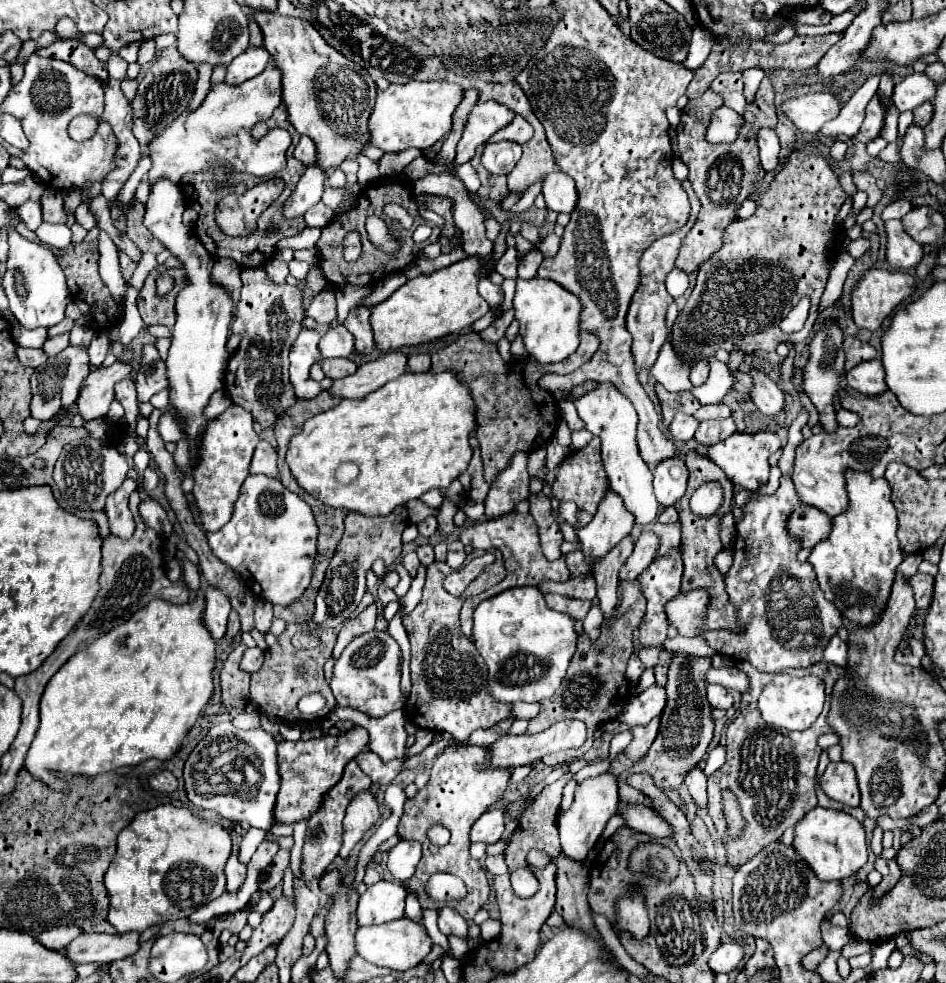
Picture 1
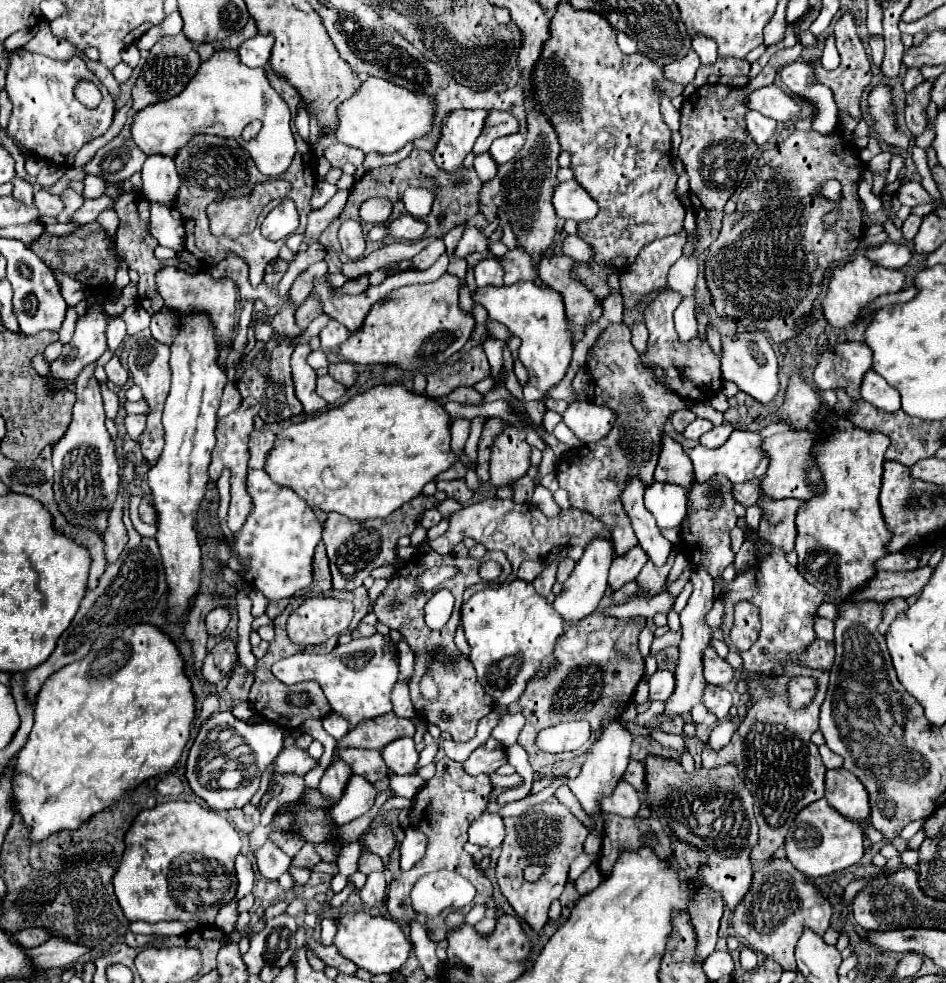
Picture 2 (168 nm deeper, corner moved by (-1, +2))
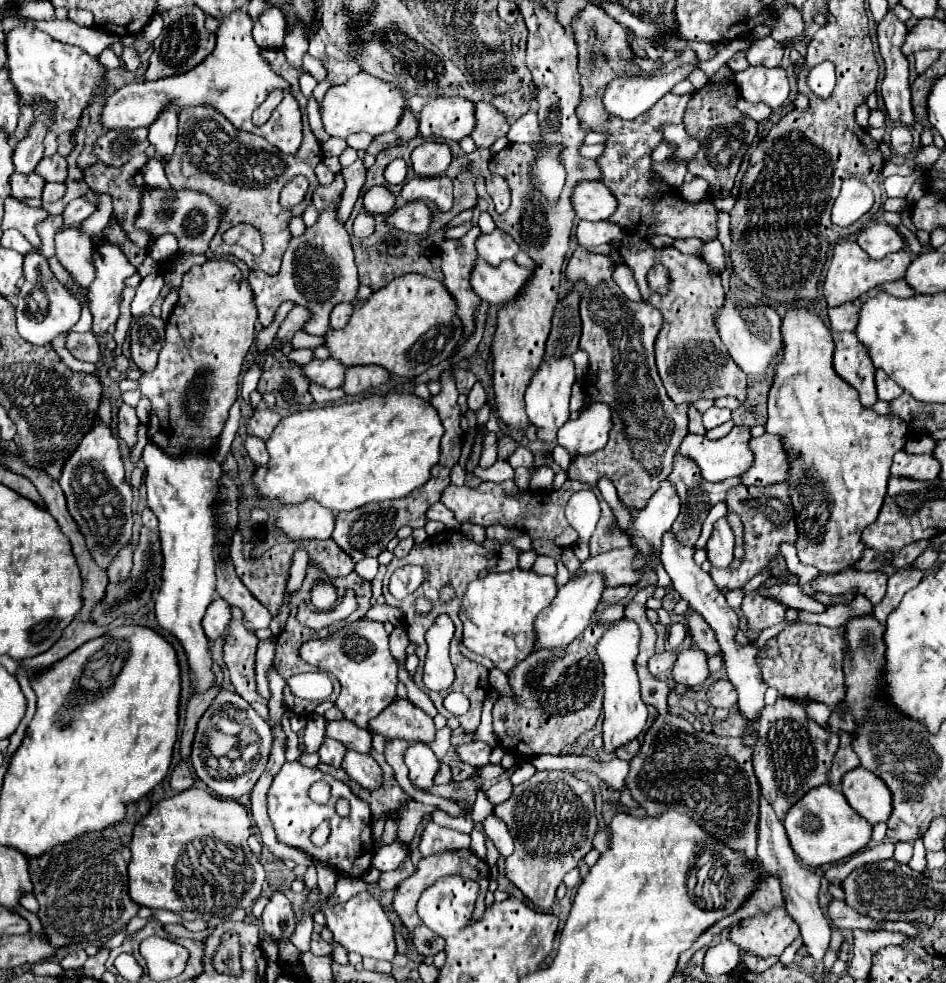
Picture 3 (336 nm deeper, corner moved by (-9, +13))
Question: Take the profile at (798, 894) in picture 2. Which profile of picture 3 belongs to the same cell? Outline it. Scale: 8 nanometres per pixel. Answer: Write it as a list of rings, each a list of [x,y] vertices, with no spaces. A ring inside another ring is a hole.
[[[775,908],[767,916],[745,918],[737,928],[731,928],[727,938],[739,946],[743,954],[759,958],[781,956],[783,950],[799,936],[799,926],[785,908]]]

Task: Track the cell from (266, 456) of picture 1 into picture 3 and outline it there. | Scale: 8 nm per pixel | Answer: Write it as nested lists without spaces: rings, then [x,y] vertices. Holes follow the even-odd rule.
[[[269,408],[255,410],[255,414],[247,422],[247,434],[267,440],[271,436],[271,432],[275,430],[275,426],[279,424],[279,420],[281,420],[281,416]]]

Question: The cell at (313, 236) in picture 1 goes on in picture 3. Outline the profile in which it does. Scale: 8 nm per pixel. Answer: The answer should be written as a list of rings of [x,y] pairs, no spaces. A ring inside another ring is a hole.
[[[337,172],[335,174],[335,180],[329,184],[329,186],[323,186],[319,184],[313,192],[313,204],[317,210],[323,210],[329,202],[339,202],[341,200],[341,192],[345,188],[345,182],[343,182],[343,176]]]

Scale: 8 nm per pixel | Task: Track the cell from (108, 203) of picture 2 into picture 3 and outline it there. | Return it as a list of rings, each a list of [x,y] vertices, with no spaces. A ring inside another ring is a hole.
[[[77,198],[73,202],[67,204],[67,208],[63,210],[63,226],[73,226],[83,222],[87,216],[91,216],[95,212],[95,206],[89,204],[85,198]]]

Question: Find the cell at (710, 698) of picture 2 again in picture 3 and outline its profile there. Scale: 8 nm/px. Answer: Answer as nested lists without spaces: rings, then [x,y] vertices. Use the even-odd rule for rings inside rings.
[[[717,680],[707,690],[707,700],[715,708],[733,708],[737,704],[737,692],[729,680]]]

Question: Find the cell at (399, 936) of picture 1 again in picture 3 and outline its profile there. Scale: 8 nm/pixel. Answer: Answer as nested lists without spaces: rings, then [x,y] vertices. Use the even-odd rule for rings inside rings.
[[[369,892],[357,894],[351,900],[343,904],[335,904],[323,910],[325,924],[333,934],[333,940],[339,942],[347,952],[357,952],[361,956],[377,958],[377,960],[393,960],[395,956],[395,936],[393,936],[393,924],[389,922],[383,906],[377,898],[373,898]]]

